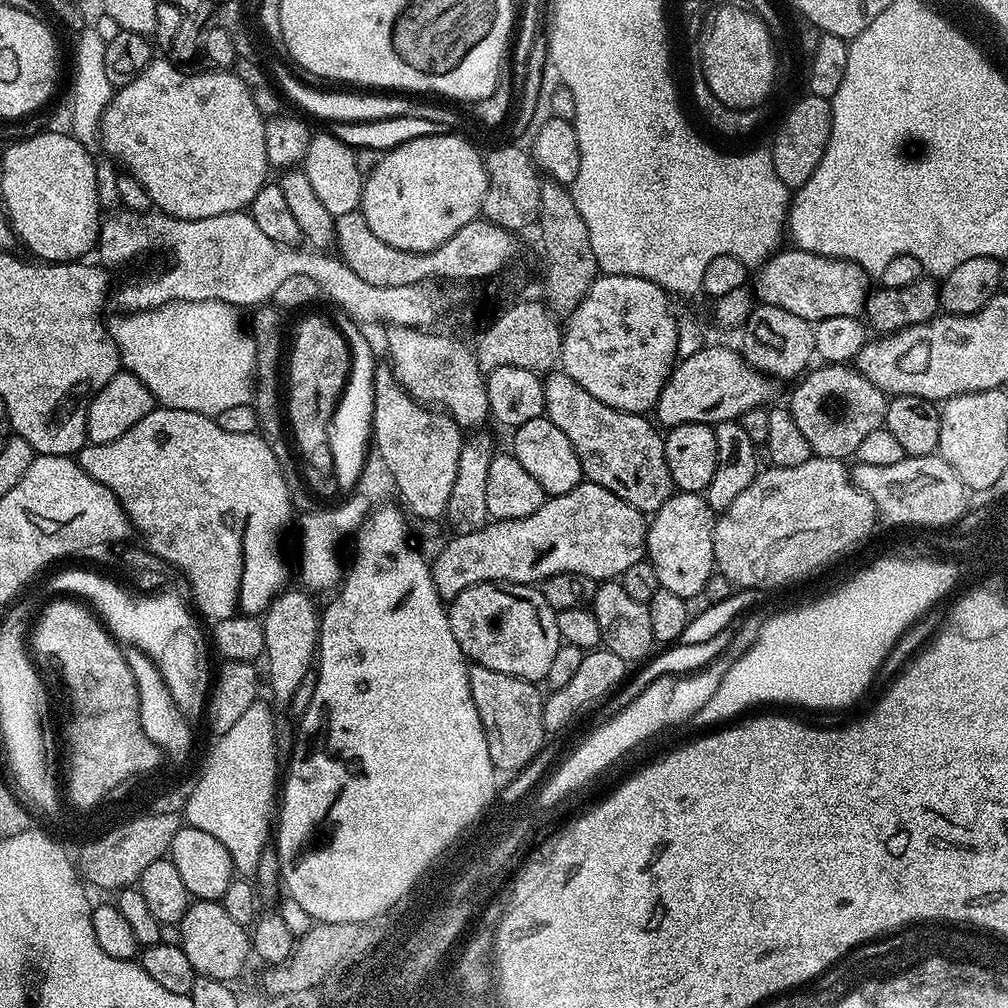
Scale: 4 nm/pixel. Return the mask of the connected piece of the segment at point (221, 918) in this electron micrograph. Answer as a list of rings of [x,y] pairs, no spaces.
[[[196,900],[189,903],[186,914],[180,919],[180,949],[190,958],[197,976],[225,982],[235,981],[235,976],[250,960],[250,932],[245,925],[234,922],[224,907],[214,900]]]

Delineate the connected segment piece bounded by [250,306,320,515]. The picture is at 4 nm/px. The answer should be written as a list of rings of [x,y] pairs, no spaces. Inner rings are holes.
[[[260,306],[255,309],[250,320],[250,331],[254,350],[256,351],[256,379],[254,382],[253,404],[255,413],[258,414],[257,435],[263,438],[266,446],[273,451],[274,458],[278,459],[279,469],[283,472],[283,480],[287,484],[287,492],[290,494],[291,504],[295,513],[304,515],[314,512],[319,508],[319,501],[310,494],[303,480],[298,476],[296,466],[292,462],[294,454],[286,437],[284,418],[282,415],[282,400],[278,398],[278,370],[282,368],[282,357],[286,352],[286,340],[284,344],[284,316],[285,313],[275,306]]]

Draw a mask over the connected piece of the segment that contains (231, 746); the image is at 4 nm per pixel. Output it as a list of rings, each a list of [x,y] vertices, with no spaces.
[[[257,702],[251,704],[242,713],[242,718],[238,718],[238,722],[234,722],[234,726],[230,726],[230,730],[221,733],[216,740],[216,745],[208,752],[204,770],[195,777],[196,785],[189,800],[185,802],[182,816],[187,827],[206,830],[206,834],[218,838],[218,842],[230,850],[232,867],[237,873],[252,874],[269,845],[270,833],[274,828],[274,809],[278,804],[276,720],[263,702]]]

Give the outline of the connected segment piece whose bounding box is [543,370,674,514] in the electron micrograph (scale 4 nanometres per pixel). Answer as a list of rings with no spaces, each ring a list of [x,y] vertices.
[[[562,370],[550,372],[543,381],[545,415],[570,439],[585,479],[610,490],[642,513],[660,509],[672,496],[674,485],[666,466],[663,435],[651,419],[606,406]]]

